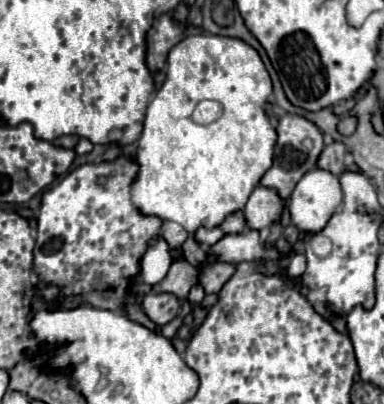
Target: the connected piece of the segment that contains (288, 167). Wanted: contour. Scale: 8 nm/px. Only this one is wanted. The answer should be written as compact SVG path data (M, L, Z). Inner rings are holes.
M283 115L277 125L275 125L275 131L277 131L277 145L275 145L275 157L273 157L273 165L265 171L265 175L261 177L261 185L265 187L273 187L279 191L279 195L283 199L289 199L291 191L295 189L297 181L309 173L313 167L315 167L315 161L323 149L323 135L321 131L311 123L307 121L305 117L299 117L299 115Z

